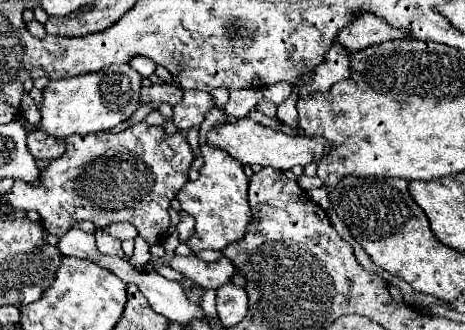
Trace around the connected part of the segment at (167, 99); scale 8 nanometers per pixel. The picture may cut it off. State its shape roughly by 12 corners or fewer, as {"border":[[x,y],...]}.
{"border":[[150,85],[140,91],[140,105],[157,110],[162,103],[175,106],[182,89]]}

